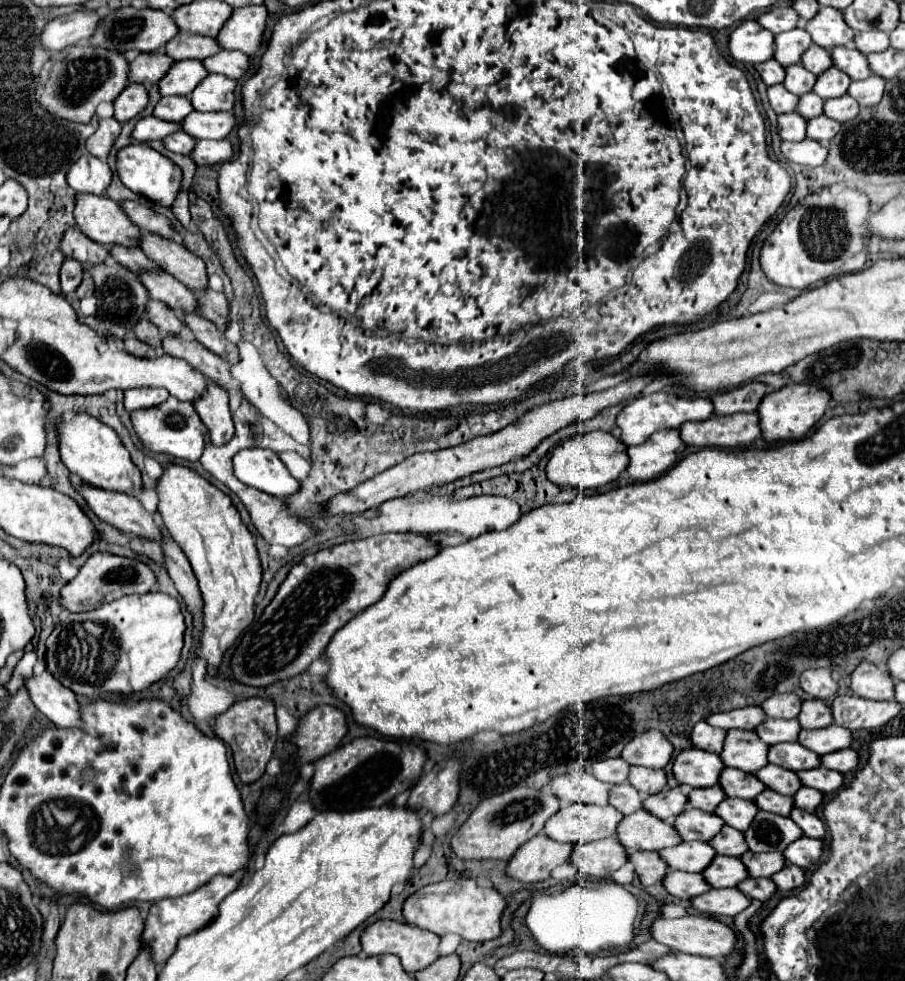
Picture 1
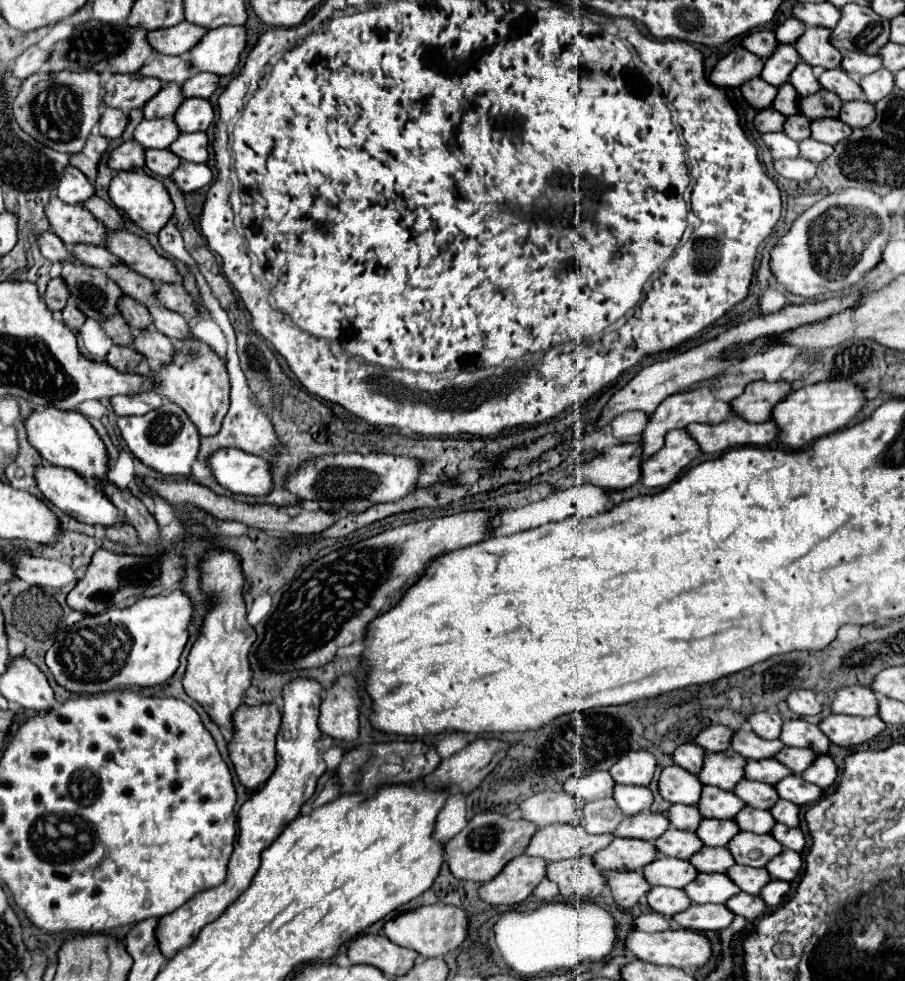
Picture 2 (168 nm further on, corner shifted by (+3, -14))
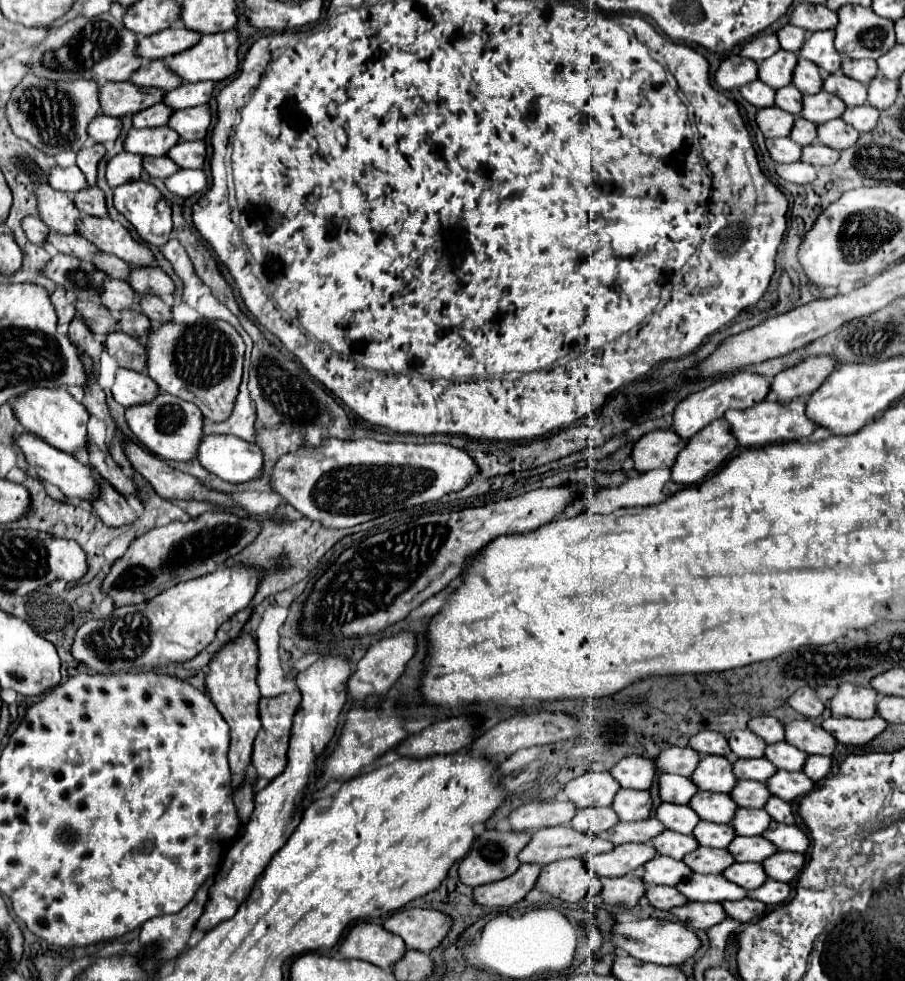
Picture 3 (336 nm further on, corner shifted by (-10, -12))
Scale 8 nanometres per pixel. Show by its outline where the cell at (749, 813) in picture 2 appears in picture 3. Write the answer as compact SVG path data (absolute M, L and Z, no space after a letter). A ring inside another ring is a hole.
M737 809L737 815L733 819L733 827L737 835L763 835L773 819L765 809Z

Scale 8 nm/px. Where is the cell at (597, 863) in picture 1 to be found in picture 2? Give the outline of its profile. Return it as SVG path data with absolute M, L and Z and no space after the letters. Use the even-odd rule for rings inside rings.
M590 857L548 863L546 879L554 881L564 899L592 899L606 887L600 869Z

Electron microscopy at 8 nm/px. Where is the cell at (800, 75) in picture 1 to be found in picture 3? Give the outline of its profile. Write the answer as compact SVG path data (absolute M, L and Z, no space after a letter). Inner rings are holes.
M793 83L787 85L787 87L777 89L777 101L775 101L775 105L781 107L783 111L787 111L787 113L799 115L801 113L801 101L803 101L803 93Z

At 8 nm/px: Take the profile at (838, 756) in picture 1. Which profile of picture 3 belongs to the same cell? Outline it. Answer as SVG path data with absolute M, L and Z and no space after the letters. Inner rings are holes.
M809 755L809 759L807 759L803 771L805 771L815 783L819 783L819 781L823 781L823 779L829 777L831 769L833 769L833 759L831 759L831 757Z

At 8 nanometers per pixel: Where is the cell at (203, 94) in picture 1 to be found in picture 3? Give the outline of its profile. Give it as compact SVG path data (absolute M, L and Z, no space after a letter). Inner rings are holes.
M199 105L199 107L175 111L173 117L169 119L169 127L173 127L181 135L183 141L203 139L207 135L209 125L211 125L209 105Z

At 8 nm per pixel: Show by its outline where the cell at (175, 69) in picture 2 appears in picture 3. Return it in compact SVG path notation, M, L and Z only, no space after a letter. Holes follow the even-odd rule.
M161 59L143 61L143 65L133 73L131 81L139 87L159 87L165 91L171 91L177 85L183 85L181 77L173 77L173 73L169 73L169 67Z

